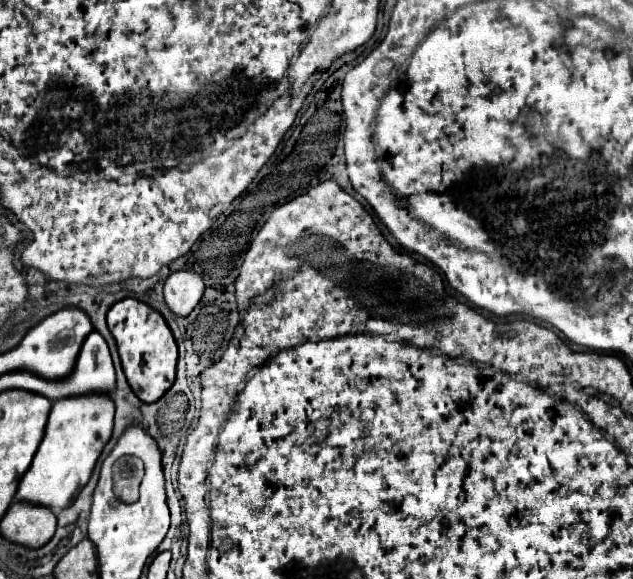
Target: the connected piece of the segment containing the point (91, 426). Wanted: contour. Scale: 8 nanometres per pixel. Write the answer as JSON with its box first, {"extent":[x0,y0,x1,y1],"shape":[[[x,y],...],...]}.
{"extent":[16,395,114,511],"shape":[[[80,395],[54,401],[46,435],[34,455],[30,469],[20,479],[16,501],[42,505],[52,511],[66,509],[90,481],[100,453],[112,437],[112,425],[114,403],[110,395]]]}

